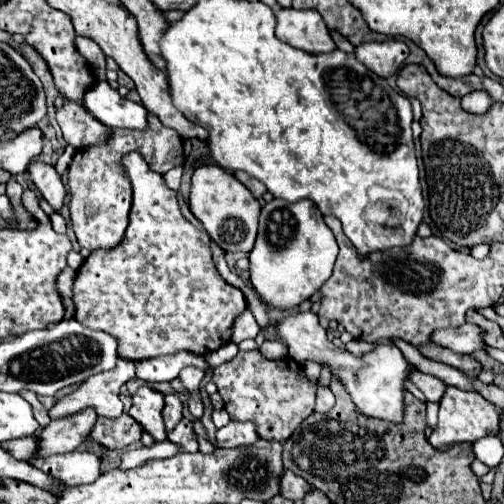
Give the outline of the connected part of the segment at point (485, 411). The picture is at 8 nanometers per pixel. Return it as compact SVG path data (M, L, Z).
M448 387L442 401L440 401L440 413L438 413L438 427L430 435L432 447L444 447L452 443L474 443L480 437L486 435L498 435L500 433L500 413L498 409L472 391L462 391L456 387Z

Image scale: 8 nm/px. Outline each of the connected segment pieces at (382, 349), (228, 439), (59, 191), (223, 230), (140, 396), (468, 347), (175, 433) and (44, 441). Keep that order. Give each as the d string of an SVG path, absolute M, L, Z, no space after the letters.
M298 313L290 315L284 321L274 325L282 341L288 345L290 357L296 361L316 361L320 365L330 367L332 375L342 383L346 393L352 397L352 403L358 413L366 417L384 419L390 423L400 423L404 417L404 391L406 391L406 379L410 379L412 369L416 369L412 363L406 361L402 351L392 343L380 343L374 351L364 353L362 357L354 357L350 351L340 349L334 345L324 329L318 323L318 317L314 313Z
M230 421L226 427L216 431L216 447L244 447L252 445L258 441L256 427L252 423L242 423L242 421Z
M30 163L30 179L42 193L42 197L50 203L50 207L60 213L64 207L66 189L54 169L54 165L48 163Z
M200 165L192 175L190 211L204 225L212 241L224 251L252 251L258 231L260 205L252 193L234 177L234 173L224 171L218 165Z
M140 387L138 393L132 397L132 401L134 401L134 405L130 409L130 415L156 441L164 441L166 439L166 429L164 429L164 421L162 421L164 395L150 387Z
M464 323L460 327L448 327L448 329L436 329L432 333L432 343L440 347L448 347L456 353L470 355L478 349L482 349L482 331L478 327L472 327L470 323Z
M182 419L182 421L168 433L168 441L176 443L182 453L196 453L196 451L198 451L196 433L194 433L192 423L190 423L188 419Z
M84 411L84 415L70 415L68 419L56 419L48 423L38 435L38 457L50 457L58 453L70 453L80 443L88 441L88 431L92 429L92 423L96 421L96 415L92 411Z

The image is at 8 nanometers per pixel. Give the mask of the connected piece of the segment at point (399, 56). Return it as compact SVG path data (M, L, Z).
M388 39L382 43L372 41L356 47L356 59L360 59L360 63L364 63L370 71L374 71L384 79L394 75L406 57L408 47L400 39Z

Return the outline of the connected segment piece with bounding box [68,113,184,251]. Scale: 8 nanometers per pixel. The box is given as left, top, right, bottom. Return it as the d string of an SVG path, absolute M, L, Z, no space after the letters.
M148 113L148 127L144 131L116 128L110 133L112 135L108 135L106 141L78 149L68 167L68 185L72 193L70 201L72 227L80 247L86 247L90 251L116 247L122 241L124 231L128 227L132 185L120 163L126 153L132 151L140 153L146 161L150 161L150 169L156 173L166 173L184 163L180 135L164 127L154 113Z

